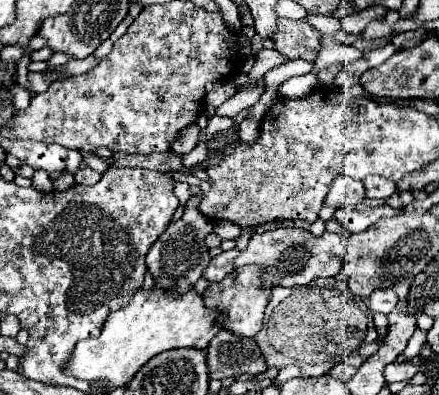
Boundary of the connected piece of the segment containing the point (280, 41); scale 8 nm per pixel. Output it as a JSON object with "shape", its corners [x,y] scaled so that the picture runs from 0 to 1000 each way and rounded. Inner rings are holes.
{"shape":[[[633,48],[633,78],[620,94],[624,124],[642,134],[656,149],[697,149],[720,154],[724,144],[724,114],[729,114],[733,84],[720,78],[697,53],[656,53]]]}

